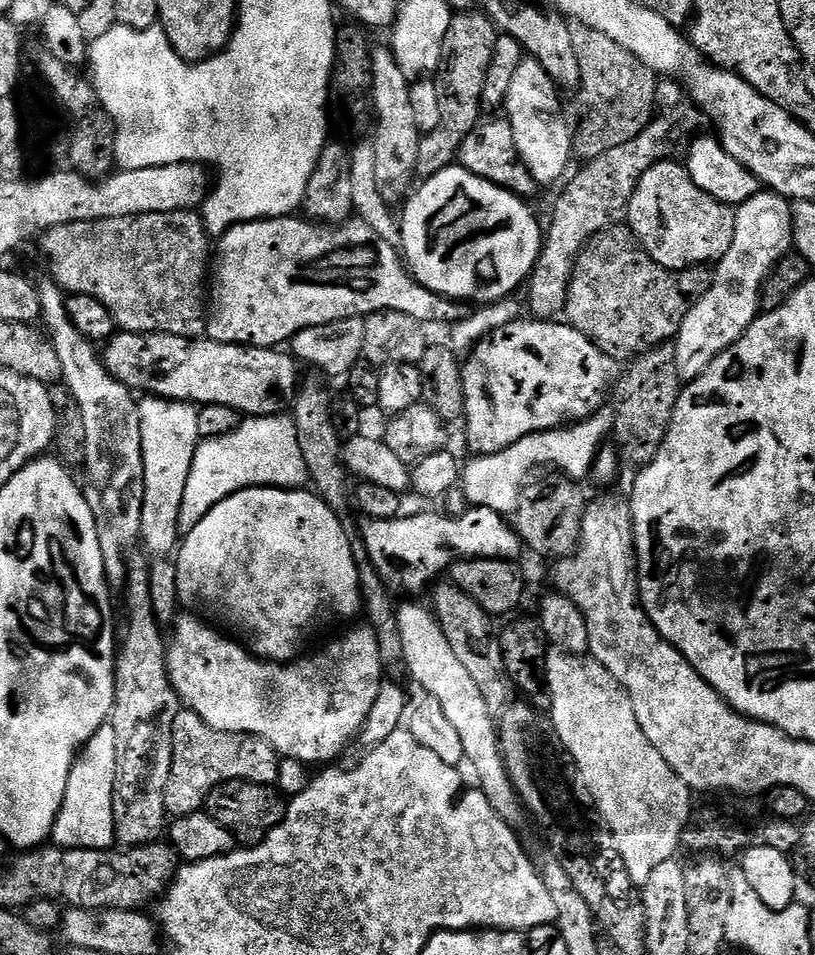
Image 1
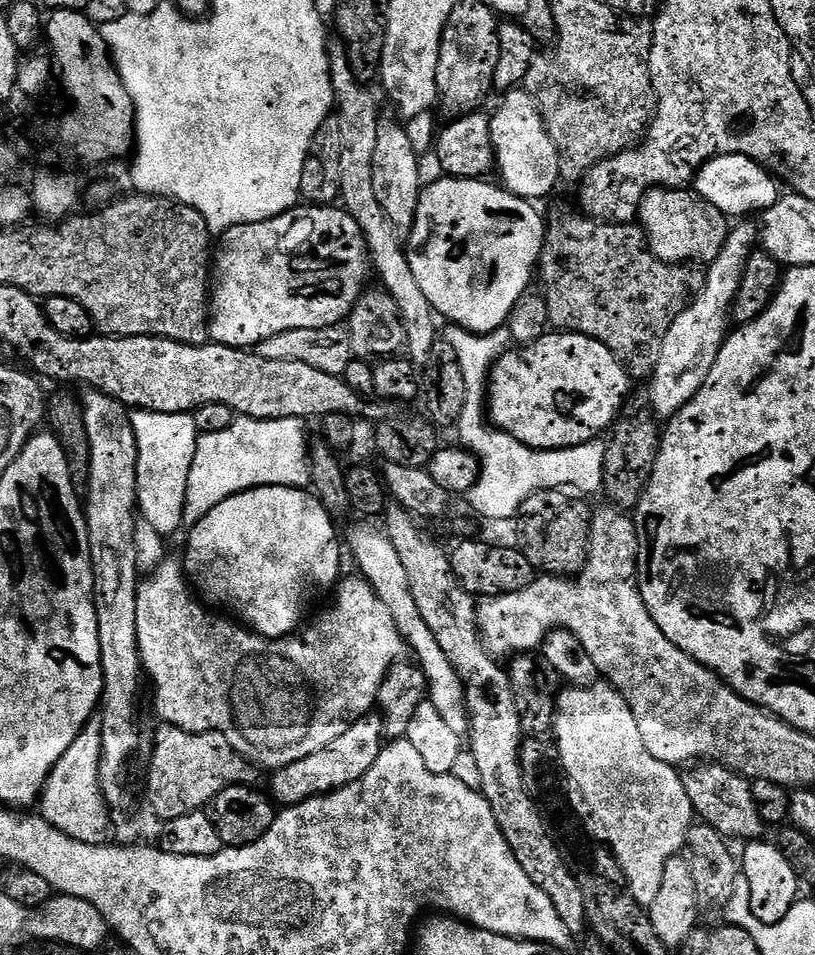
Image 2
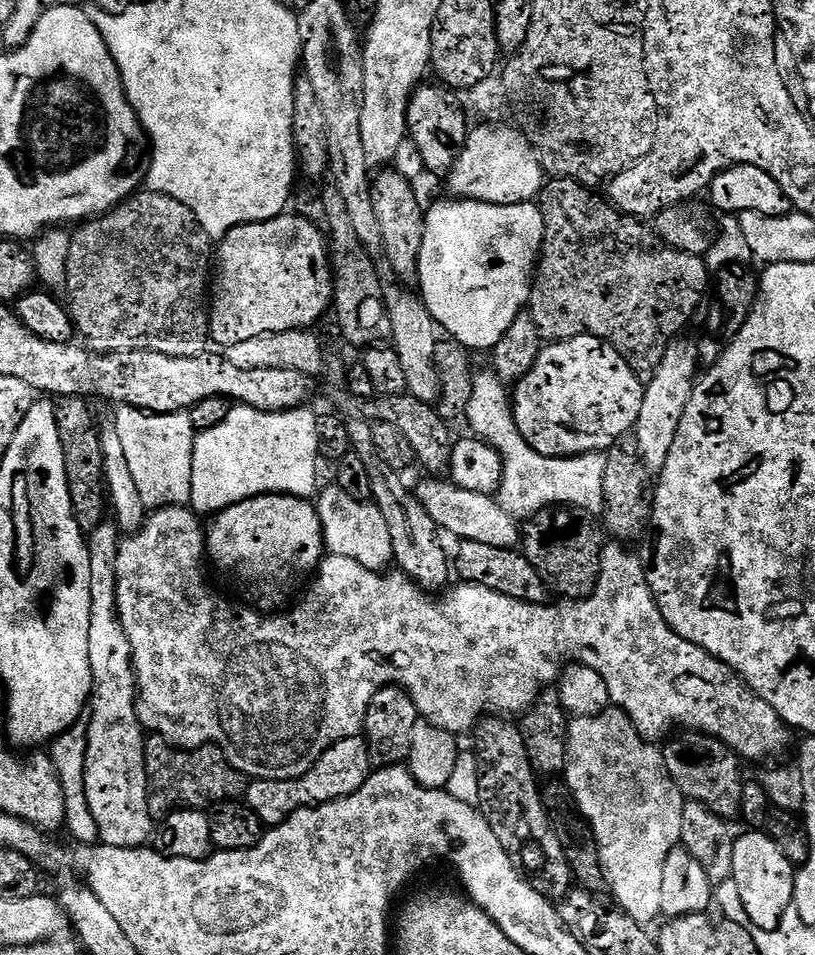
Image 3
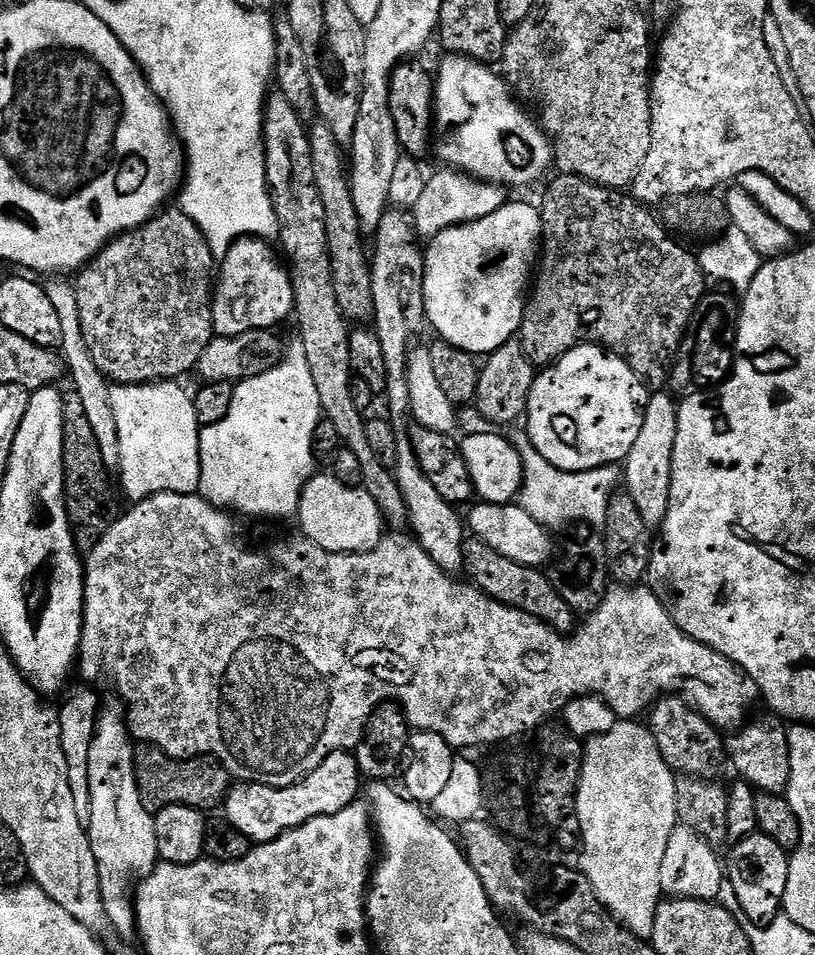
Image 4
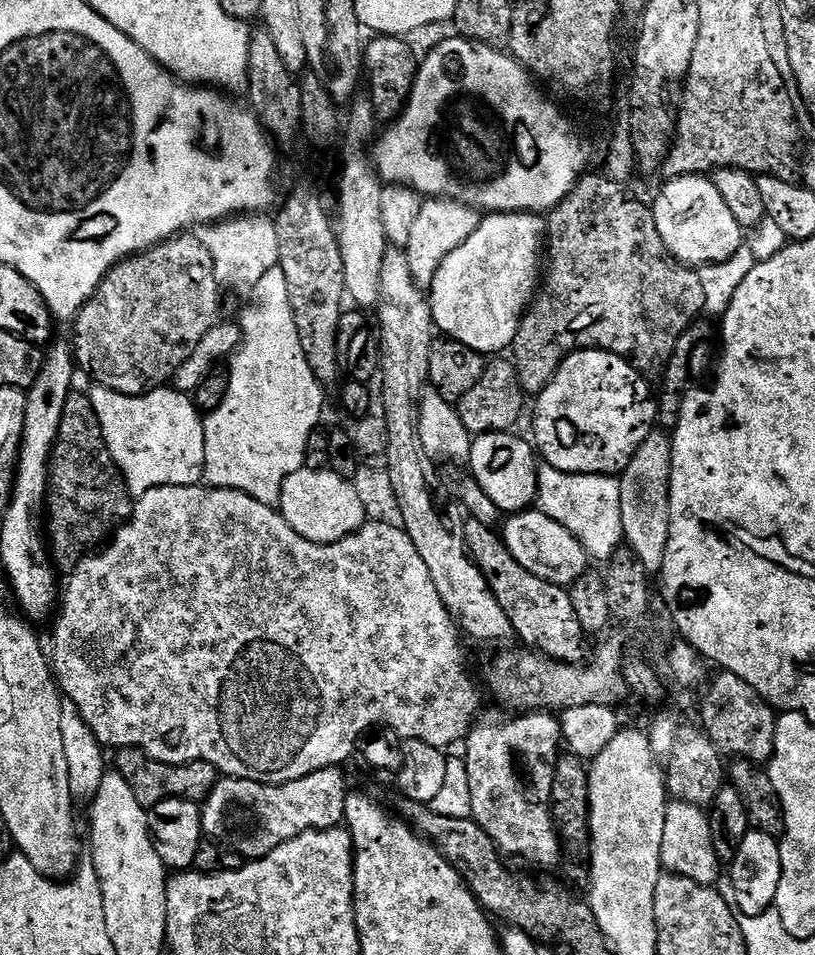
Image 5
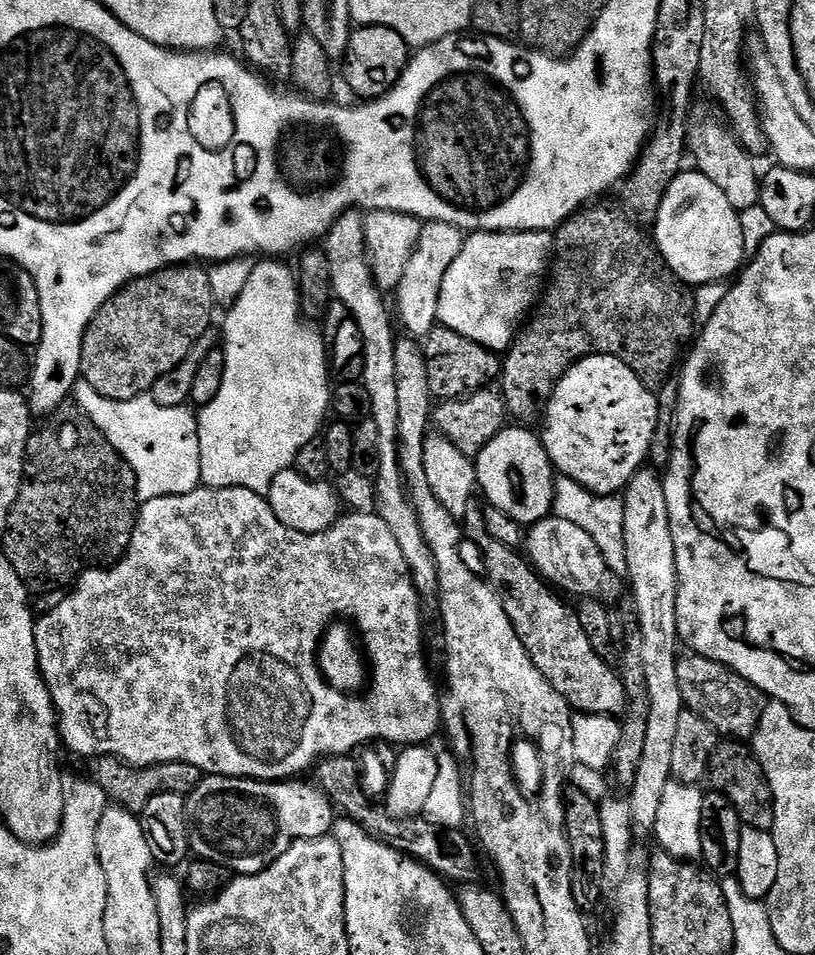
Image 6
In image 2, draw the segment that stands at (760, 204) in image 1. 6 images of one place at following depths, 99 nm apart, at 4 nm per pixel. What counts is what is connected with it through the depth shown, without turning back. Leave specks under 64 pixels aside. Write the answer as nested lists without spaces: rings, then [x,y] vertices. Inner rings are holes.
[[[748,222],[737,223],[740,225],[737,228],[735,225],[729,231],[726,242],[718,254],[718,258],[707,265],[704,277],[704,290],[696,295],[692,305],[686,311],[678,314],[678,318],[674,318],[674,326],[670,326],[670,330],[666,330],[666,338],[662,342],[662,350],[658,354],[656,369],[653,370],[650,377],[650,383],[652,383],[650,407],[657,417],[671,418],[676,416],[682,410],[682,406],[686,406],[690,402],[690,398],[694,398],[694,394],[698,394],[698,390],[706,382],[706,378],[718,358],[721,346],[723,346],[726,337],[729,335],[730,327],[728,328],[728,324],[730,325],[732,304],[736,301],[738,286],[742,282],[742,274],[744,273],[746,262],[749,256],[752,255],[754,245],[758,240],[757,225],[755,223],[744,223]]]

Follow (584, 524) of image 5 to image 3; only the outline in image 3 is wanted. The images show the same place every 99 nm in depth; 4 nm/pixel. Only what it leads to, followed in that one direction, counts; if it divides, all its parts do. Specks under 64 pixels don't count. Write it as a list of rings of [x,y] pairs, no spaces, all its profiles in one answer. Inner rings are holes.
[[[477,371],[472,381],[476,396],[470,394],[466,421],[472,427],[471,435],[485,440],[498,450],[504,473],[498,499],[502,510],[517,522],[527,522],[544,509],[553,506],[584,508],[593,514],[603,513],[604,491],[602,478],[606,478],[607,455],[603,452],[587,452],[581,456],[543,456],[525,444],[512,417],[512,401],[509,389],[496,377],[495,371]]]

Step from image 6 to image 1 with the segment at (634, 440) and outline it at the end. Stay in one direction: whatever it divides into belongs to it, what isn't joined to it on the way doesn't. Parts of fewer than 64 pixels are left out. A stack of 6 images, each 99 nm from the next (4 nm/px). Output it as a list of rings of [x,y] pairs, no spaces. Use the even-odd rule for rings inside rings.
[[[527,318],[528,320],[512,320],[509,324],[501,323],[480,343],[476,344],[471,351],[467,353],[463,361],[464,370],[464,415],[463,423],[468,423],[468,444],[473,448],[473,453],[481,456],[493,456],[495,452],[506,450],[514,446],[522,438],[533,436],[535,432],[547,432],[550,428],[558,428],[561,425],[571,426],[579,421],[586,420],[590,416],[596,415],[605,407],[604,395],[613,391],[614,385],[618,379],[618,364],[612,360],[602,349],[593,344],[590,338],[586,338],[576,328],[567,322],[553,322],[550,320],[537,320]]]

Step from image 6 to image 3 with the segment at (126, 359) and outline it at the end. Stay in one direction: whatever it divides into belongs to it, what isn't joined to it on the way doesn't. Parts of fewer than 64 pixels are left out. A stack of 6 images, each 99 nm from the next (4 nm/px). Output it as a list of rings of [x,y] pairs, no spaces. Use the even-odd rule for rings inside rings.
[[[137,191],[136,195],[119,204],[111,212],[97,216],[87,222],[81,223],[80,228],[74,232],[74,243],[68,260],[68,281],[66,293],[72,299],[71,307],[74,309],[74,324],[84,335],[83,343],[93,352],[133,352],[134,350],[150,350],[158,354],[170,354],[174,358],[194,358],[205,355],[210,347],[209,339],[209,301],[210,277],[214,272],[214,241],[202,230],[202,222],[178,198],[170,198],[161,192]]]

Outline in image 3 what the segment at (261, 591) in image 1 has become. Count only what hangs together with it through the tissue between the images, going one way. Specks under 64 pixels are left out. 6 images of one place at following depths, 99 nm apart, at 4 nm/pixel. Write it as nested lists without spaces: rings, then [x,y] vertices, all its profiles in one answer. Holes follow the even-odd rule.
[[[269,494],[255,496],[249,500],[238,502],[226,510],[215,513],[206,528],[206,556],[220,572],[229,572],[232,576],[240,576],[244,584],[257,584],[264,588],[264,597],[259,607],[272,610],[275,604],[284,600],[284,591],[296,584],[299,576],[315,573],[320,561],[326,555],[324,531],[320,525],[320,516],[316,513],[315,503],[311,499],[299,496],[281,496]]]

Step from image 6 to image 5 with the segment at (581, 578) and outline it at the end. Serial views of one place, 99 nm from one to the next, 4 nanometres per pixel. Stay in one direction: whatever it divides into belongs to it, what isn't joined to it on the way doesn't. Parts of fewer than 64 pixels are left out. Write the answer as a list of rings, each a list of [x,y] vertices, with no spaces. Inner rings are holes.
[[[525,510],[509,515],[503,521],[502,535],[510,554],[514,554],[514,558],[518,558],[518,562],[522,562],[530,574],[538,574],[538,578],[546,582],[571,586],[575,580],[582,578],[584,572],[589,571],[590,557],[582,542],[578,542],[578,538],[574,538],[566,526],[554,522],[554,518],[544,512]]]

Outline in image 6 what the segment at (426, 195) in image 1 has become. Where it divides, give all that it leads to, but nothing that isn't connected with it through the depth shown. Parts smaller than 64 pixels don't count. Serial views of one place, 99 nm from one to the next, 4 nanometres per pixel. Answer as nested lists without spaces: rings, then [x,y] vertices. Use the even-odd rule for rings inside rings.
[[[551,231],[471,233],[462,246],[462,254],[454,258],[454,266],[442,278],[439,323],[497,354],[503,353],[512,347],[512,341],[533,311],[542,292],[540,275],[549,271],[553,256]]]

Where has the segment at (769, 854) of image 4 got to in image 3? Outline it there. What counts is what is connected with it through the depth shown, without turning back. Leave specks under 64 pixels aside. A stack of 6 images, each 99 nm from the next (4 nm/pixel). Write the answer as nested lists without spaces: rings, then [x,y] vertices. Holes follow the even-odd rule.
[[[748,830],[737,835],[734,846],[734,870],[730,881],[731,887],[738,894],[742,906],[748,915],[747,921],[752,928],[772,933],[780,928],[781,922],[789,915],[795,900],[796,868],[778,844],[768,837],[767,831]]]

